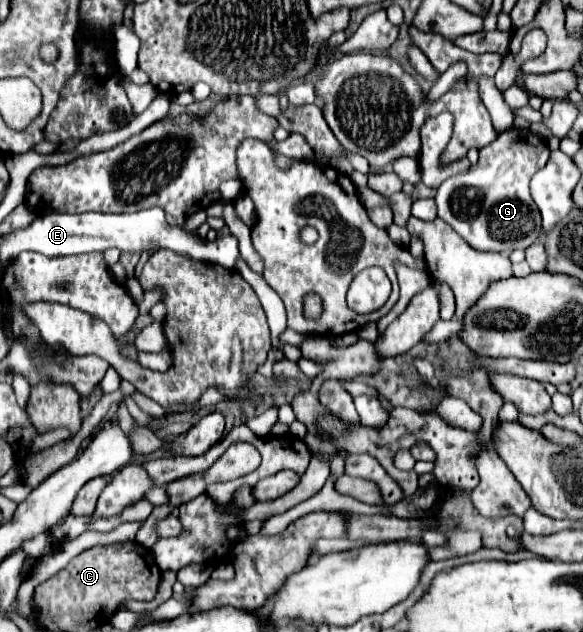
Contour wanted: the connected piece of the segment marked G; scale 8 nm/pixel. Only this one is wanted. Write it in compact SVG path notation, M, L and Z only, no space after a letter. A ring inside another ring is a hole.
M509 128L497 136L489 146L479 150L479 162L471 166L467 172L461 172L449 180L445 180L435 194L435 204L437 204L437 216L451 224L455 232L475 250L487 250L487 252L513 252L515 248L525 250L533 242L537 242L541 234L541 216L539 208L535 208L535 202L531 200L529 194L529 182L539 172L547 160L549 160L549 146L547 142L539 136L533 134L531 130L519 130L519 128Z

